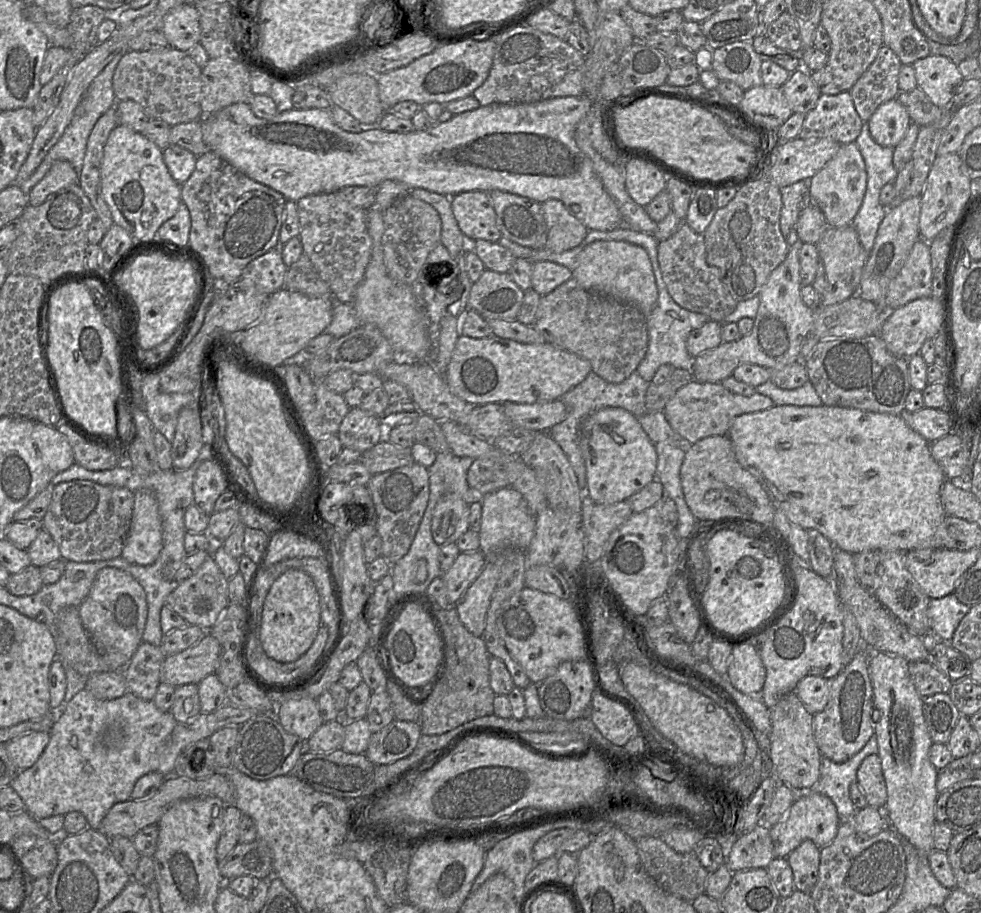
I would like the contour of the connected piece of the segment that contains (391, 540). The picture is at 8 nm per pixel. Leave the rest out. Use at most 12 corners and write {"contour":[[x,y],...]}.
{"contour":[[413,463],[372,475],[382,555],[392,565],[415,538],[430,497]]}

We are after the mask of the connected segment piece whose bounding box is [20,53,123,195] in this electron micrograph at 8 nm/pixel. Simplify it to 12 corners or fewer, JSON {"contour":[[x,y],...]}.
{"contour":[[118,53],[93,79],[63,135],[35,172],[24,194],[53,163],[68,161],[80,173],[94,125],[116,105],[113,75]]}

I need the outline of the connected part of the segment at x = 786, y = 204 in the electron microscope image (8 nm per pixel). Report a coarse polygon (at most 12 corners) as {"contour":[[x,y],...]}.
{"contour":[[808,180],[780,188],[780,230],[787,242],[800,210],[814,203]]}

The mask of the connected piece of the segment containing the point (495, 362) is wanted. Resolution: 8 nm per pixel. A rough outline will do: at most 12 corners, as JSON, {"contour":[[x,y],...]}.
{"contour":[[460,335],[444,377],[472,405],[559,399],[591,371],[549,342]]}

